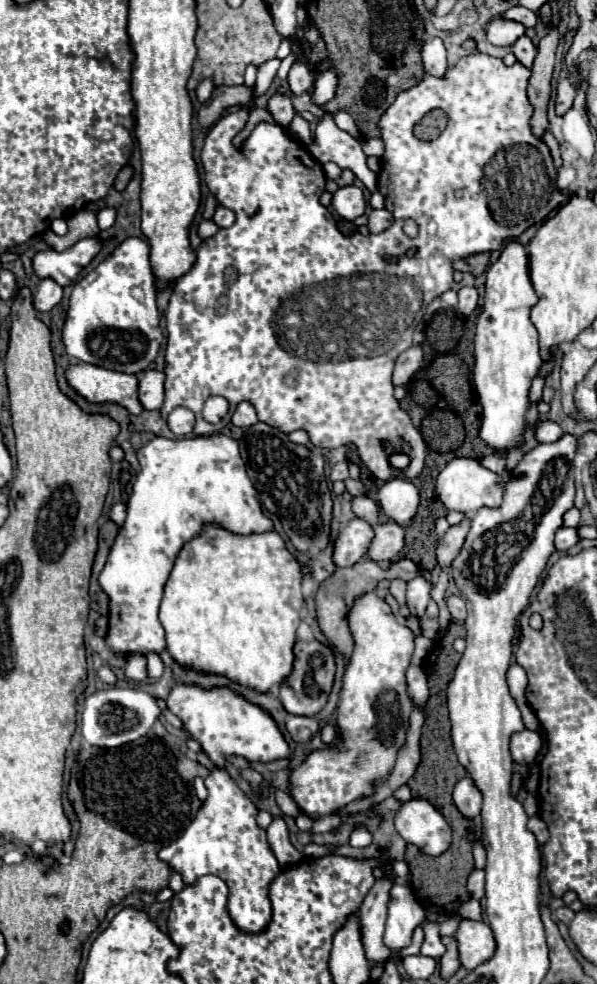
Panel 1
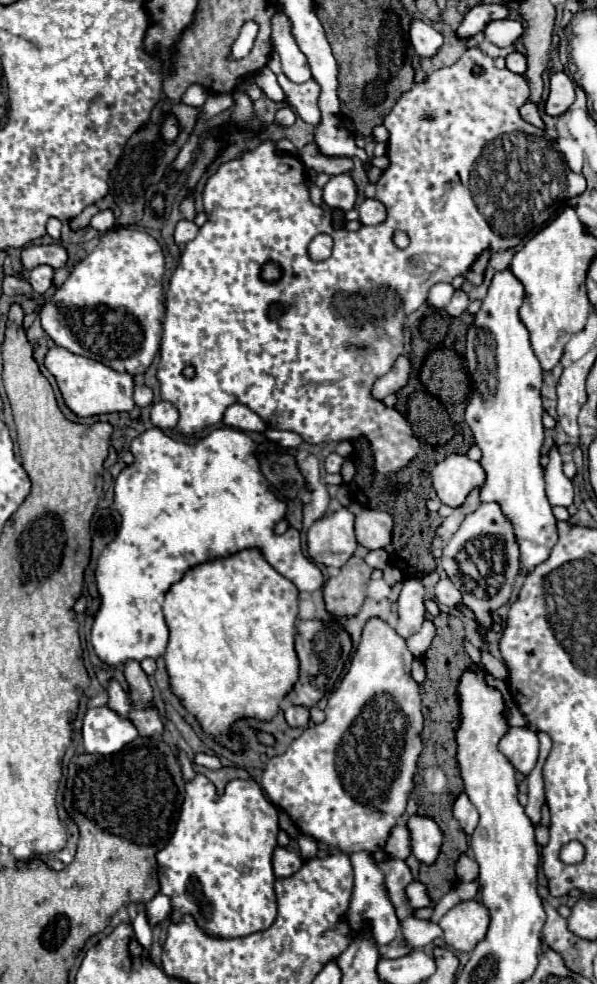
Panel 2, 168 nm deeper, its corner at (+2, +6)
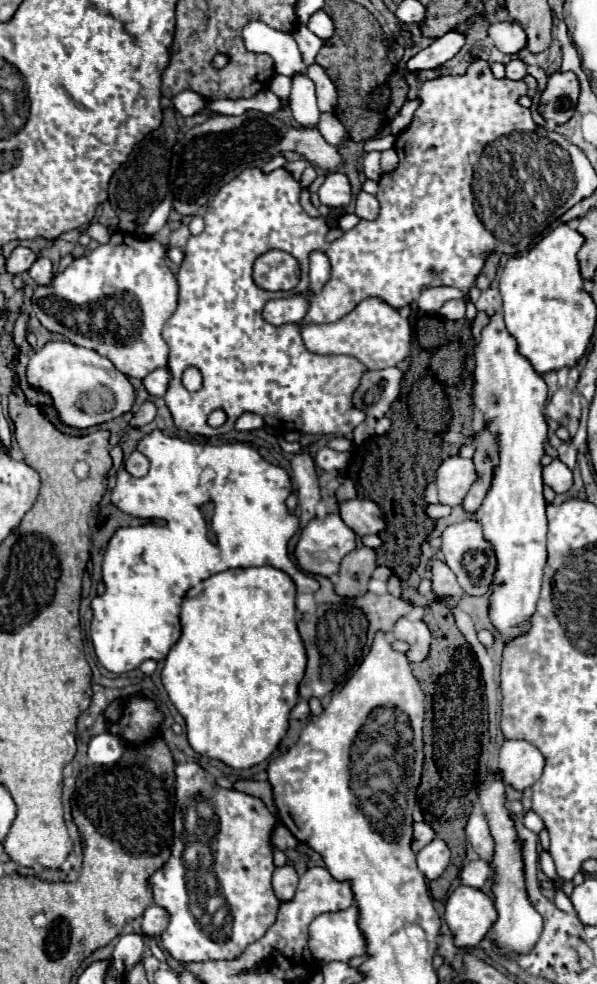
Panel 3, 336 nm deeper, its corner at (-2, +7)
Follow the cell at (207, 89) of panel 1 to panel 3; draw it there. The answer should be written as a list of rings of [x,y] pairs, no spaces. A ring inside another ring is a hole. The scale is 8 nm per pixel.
[[[184,91],[184,93],[178,93],[176,97],[172,97],[172,105],[176,107],[176,111],[182,117],[190,117],[190,115],[196,115],[200,109],[204,109],[206,103],[198,93]]]

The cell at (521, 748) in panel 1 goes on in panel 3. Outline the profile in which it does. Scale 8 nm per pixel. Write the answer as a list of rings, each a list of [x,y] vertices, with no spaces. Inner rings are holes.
[[[504,741],[500,749],[500,777],[516,791],[532,787],[544,769],[544,755],[526,741]]]

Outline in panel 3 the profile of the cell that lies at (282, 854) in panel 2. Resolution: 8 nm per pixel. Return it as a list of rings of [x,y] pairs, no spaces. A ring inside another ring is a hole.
[[[290,865],[278,867],[272,877],[272,889],[278,897],[278,901],[292,901],[298,885],[298,875]]]

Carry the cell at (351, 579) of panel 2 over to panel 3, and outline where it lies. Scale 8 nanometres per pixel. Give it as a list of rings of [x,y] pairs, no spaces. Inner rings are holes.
[[[370,547],[350,551],[340,565],[336,579],[336,593],[342,597],[360,597],[368,591],[368,581],[376,569],[376,553]]]

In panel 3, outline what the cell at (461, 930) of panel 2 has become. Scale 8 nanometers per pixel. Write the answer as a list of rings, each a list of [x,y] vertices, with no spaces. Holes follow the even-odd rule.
[[[458,885],[450,891],[444,919],[458,947],[476,947],[496,921],[492,899],[480,889]]]

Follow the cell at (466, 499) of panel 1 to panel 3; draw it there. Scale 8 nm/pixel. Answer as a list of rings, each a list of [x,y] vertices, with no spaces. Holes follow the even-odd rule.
[[[458,455],[448,457],[438,467],[438,473],[436,473],[440,503],[450,507],[460,505],[474,481],[476,481],[476,471],[470,459],[462,459]]]

